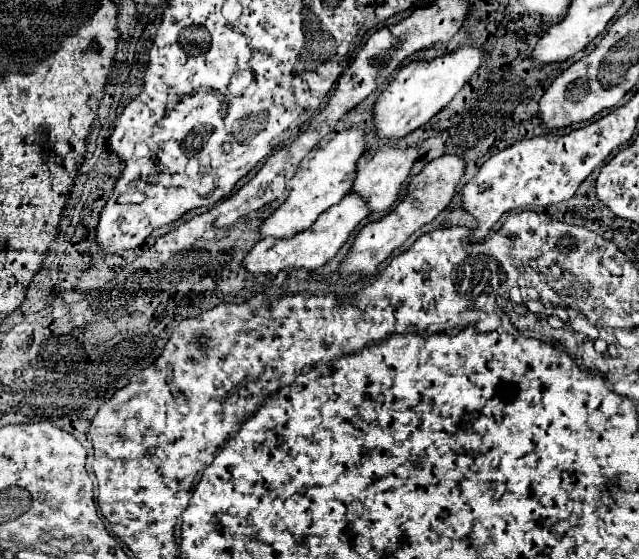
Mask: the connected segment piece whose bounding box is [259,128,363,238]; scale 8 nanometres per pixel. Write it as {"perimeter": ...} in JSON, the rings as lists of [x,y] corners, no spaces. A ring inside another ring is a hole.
{"perimeter":[[[351,128],[345,132],[339,132],[333,140],[329,140],[325,146],[315,148],[309,158],[305,158],[301,166],[301,174],[293,180],[291,194],[287,200],[269,216],[263,220],[259,234],[261,238],[291,238],[301,230],[311,228],[311,224],[317,220],[321,212],[341,202],[341,198],[351,192],[351,184],[355,180],[355,162],[363,154],[363,130]]]}

